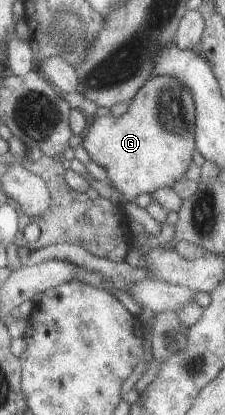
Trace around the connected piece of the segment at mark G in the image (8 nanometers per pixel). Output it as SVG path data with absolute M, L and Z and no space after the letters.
M152 76L138 89L137 93L134 93L134 96L127 103L126 111L120 117L112 117L110 114L102 115L102 117L93 115L89 119L88 127L86 127L85 132L82 134L81 144L90 160L106 172L106 183L118 193L118 196L124 202L133 202L140 194L148 194L150 196L156 189L164 187L171 188L175 182L184 176L188 165L192 161L194 151L193 134L193 106L188 91L176 79L170 78L169 76Z

